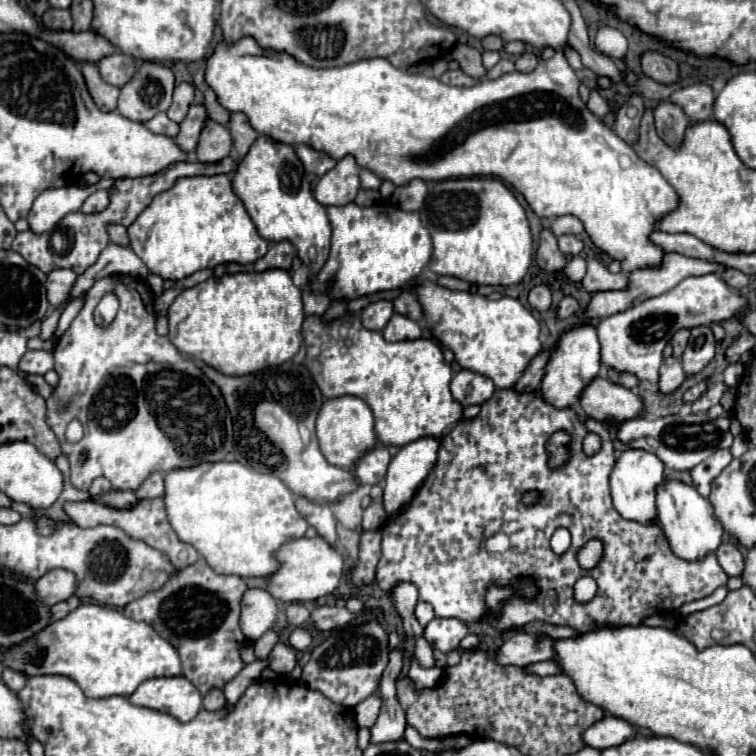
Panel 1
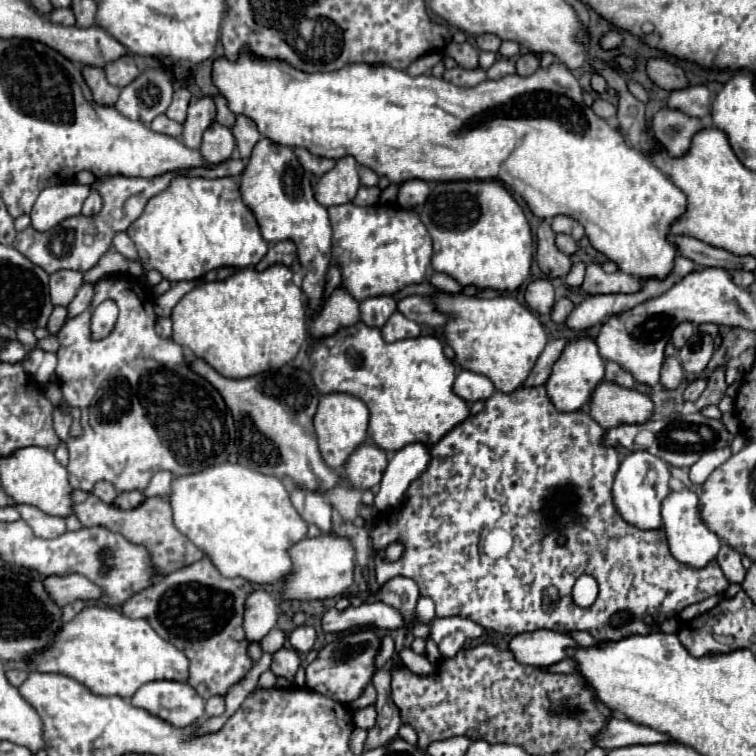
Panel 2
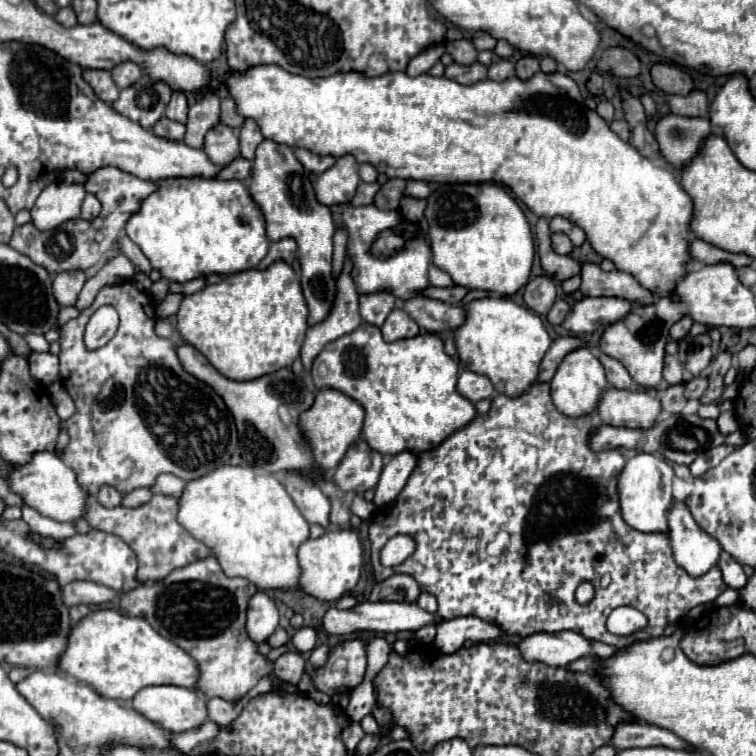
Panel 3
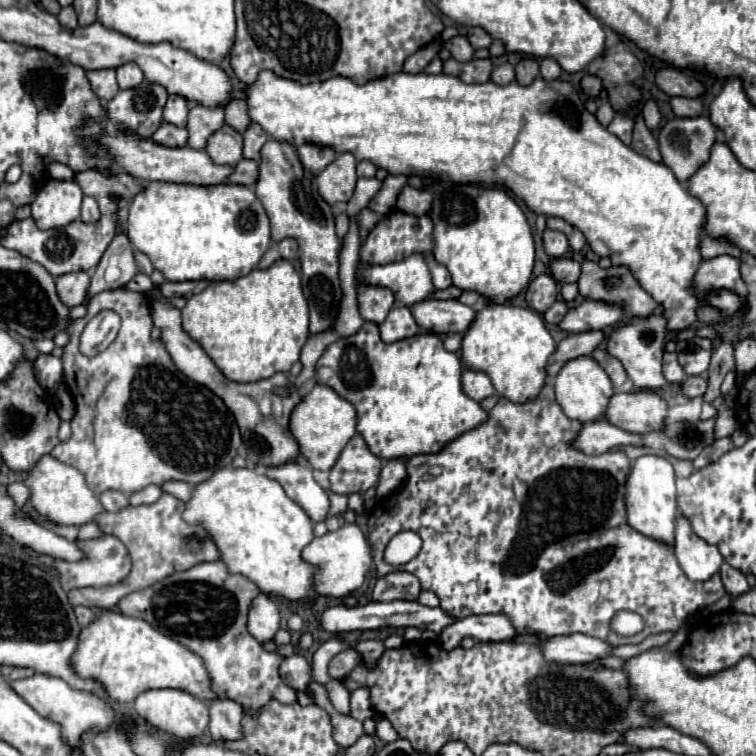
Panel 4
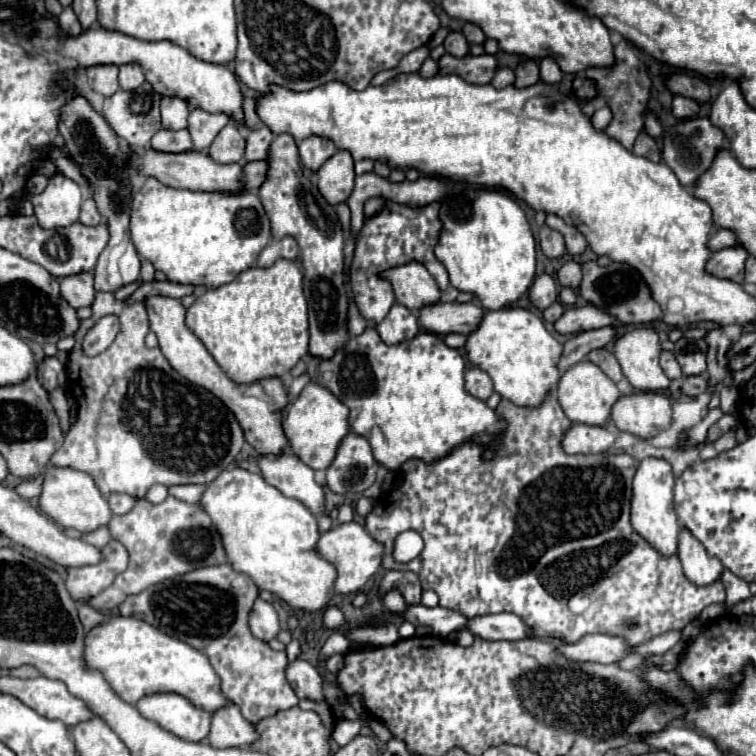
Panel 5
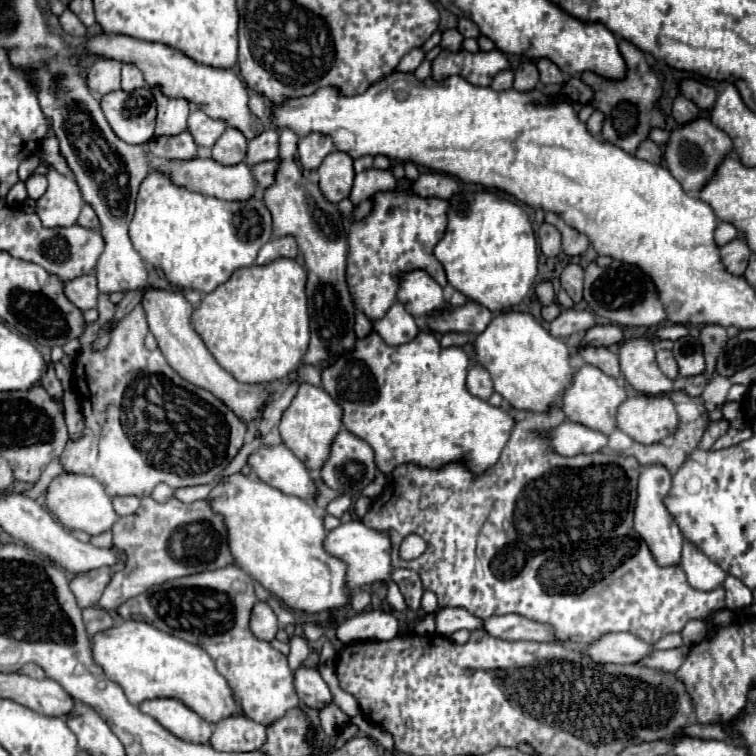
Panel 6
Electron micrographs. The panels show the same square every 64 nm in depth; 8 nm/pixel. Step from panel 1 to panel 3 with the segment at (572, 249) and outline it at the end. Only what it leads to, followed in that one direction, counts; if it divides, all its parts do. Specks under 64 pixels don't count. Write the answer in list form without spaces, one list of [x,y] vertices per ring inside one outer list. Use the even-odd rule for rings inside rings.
[[[552,234],[552,248],[558,252],[558,254],[570,254],[572,252],[572,242],[566,234]]]

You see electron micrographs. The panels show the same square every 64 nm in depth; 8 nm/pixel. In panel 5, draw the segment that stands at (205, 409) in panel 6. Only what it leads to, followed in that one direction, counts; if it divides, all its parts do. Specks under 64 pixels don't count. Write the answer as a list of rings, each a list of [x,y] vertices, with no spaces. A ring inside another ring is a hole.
[[[96,292],[92,302],[92,316],[88,320],[80,320],[80,328],[74,332],[74,348],[68,354],[68,376],[74,378],[76,374],[76,358],[86,358],[82,352],[82,338],[86,330],[100,318],[100,314],[118,314],[120,316],[120,332],[108,352],[132,352],[132,360],[128,370],[114,380],[108,394],[104,396],[104,404],[100,410],[98,426],[96,426],[96,448],[98,448],[98,472],[96,472],[96,486],[102,490],[104,496],[112,492],[124,492],[130,496],[142,498],[146,490],[154,484],[208,484],[212,482],[222,470],[230,468],[244,444],[244,432],[236,422],[234,414],[208,390],[194,386],[186,378],[182,378],[164,358],[160,350],[146,348],[144,340],[148,334],[148,314],[144,302],[128,304],[128,300],[116,300],[112,292]]]

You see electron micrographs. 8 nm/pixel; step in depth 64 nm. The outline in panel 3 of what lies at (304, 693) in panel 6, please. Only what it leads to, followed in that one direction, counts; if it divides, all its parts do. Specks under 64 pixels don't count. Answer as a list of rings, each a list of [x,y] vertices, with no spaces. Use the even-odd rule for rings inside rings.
[[[284,652],[274,660],[274,676],[296,686],[304,672],[304,664],[306,662],[298,652]]]

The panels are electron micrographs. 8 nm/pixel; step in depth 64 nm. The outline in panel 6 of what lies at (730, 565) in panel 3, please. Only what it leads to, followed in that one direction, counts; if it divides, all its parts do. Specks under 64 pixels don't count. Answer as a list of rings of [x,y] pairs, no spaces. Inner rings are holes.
[[[728,574],[724,580],[724,588],[726,588],[726,608],[728,610],[740,610],[752,604],[752,590],[742,580]]]

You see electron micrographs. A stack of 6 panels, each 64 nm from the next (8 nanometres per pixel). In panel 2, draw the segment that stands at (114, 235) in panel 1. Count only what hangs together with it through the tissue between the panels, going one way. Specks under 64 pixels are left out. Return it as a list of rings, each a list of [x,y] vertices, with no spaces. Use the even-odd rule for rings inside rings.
[[[118,232],[112,242],[114,242],[114,248],[116,248],[120,254],[124,254],[126,258],[132,258],[132,260],[138,258],[138,254],[136,254],[136,250],[134,250],[134,242],[130,240],[130,236],[128,236],[126,232]]]

